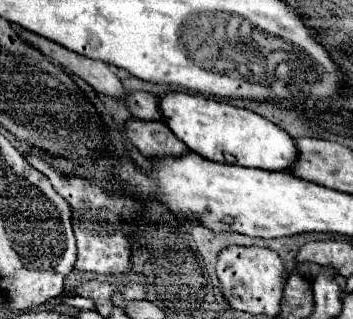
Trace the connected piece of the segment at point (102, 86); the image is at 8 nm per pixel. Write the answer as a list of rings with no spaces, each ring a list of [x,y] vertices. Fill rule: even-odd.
[[[16,27],[16,31],[18,31],[22,41],[26,41],[28,45],[38,49],[48,59],[60,63],[62,67],[66,67],[68,71],[72,71],[74,75],[78,75],[80,79],[90,83],[98,93],[104,93],[104,95],[110,95],[110,97],[116,97],[116,99],[122,99],[126,95],[120,79],[108,69],[106,63],[96,61],[96,59],[88,59],[84,55],[76,55],[74,51],[70,51],[70,49],[58,45],[58,43],[52,43],[50,39],[40,37],[32,31],[20,29],[20,27]]]

